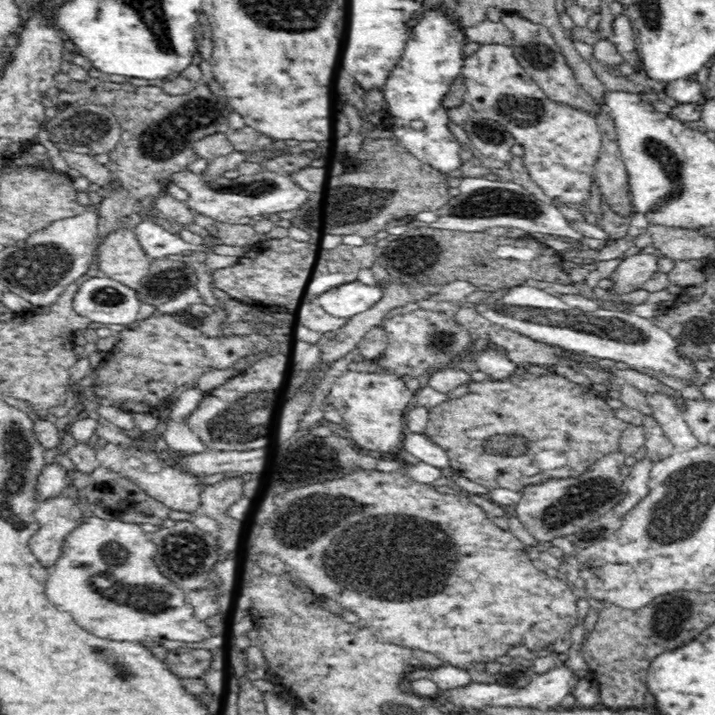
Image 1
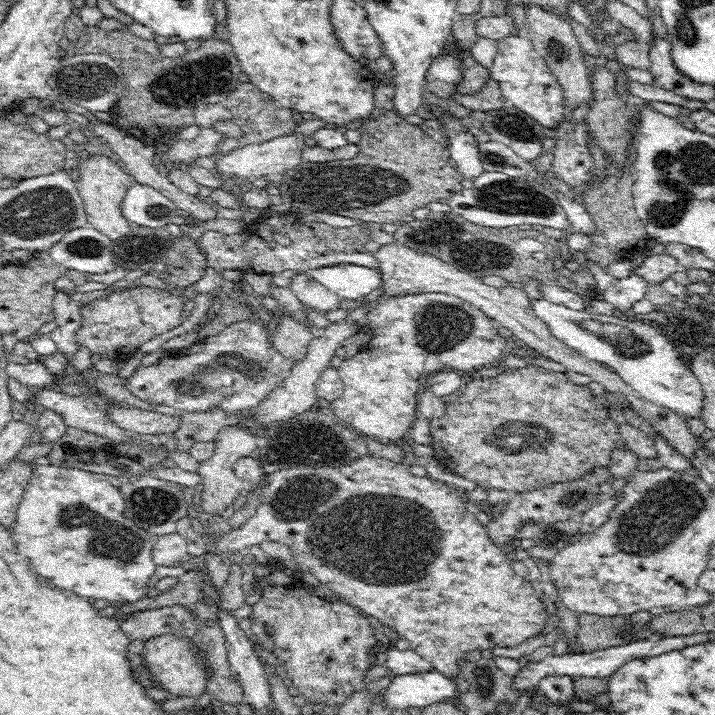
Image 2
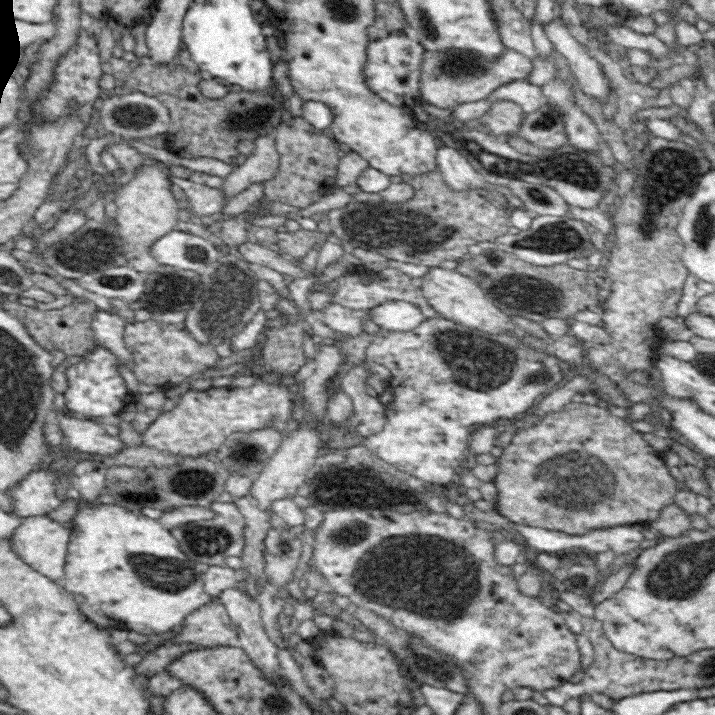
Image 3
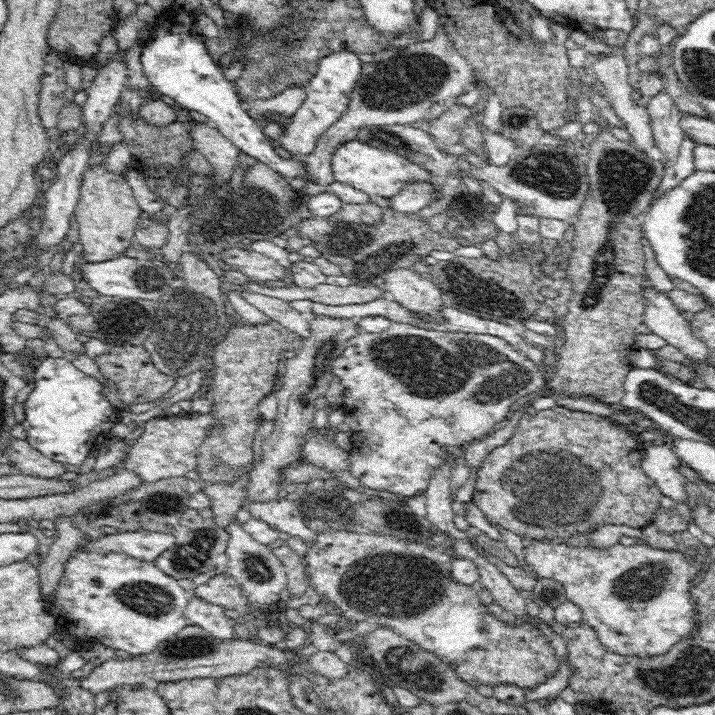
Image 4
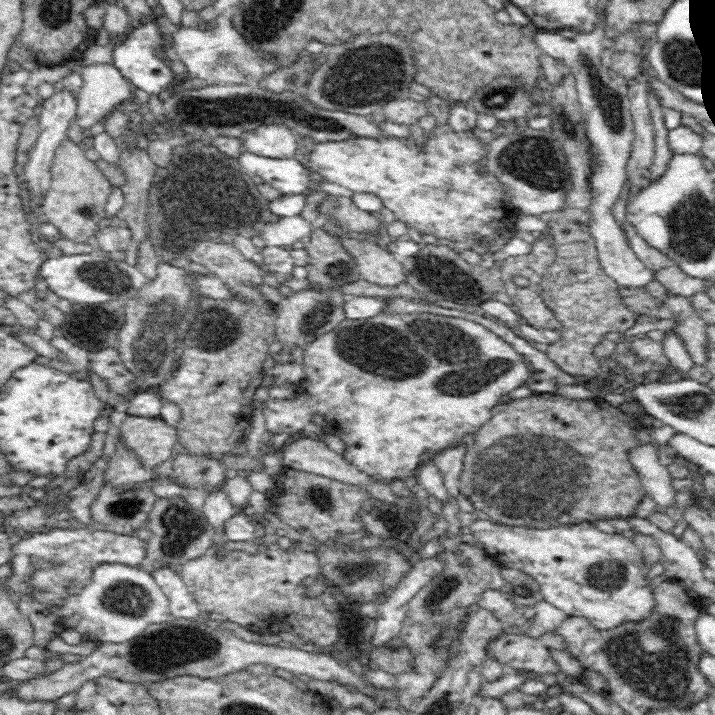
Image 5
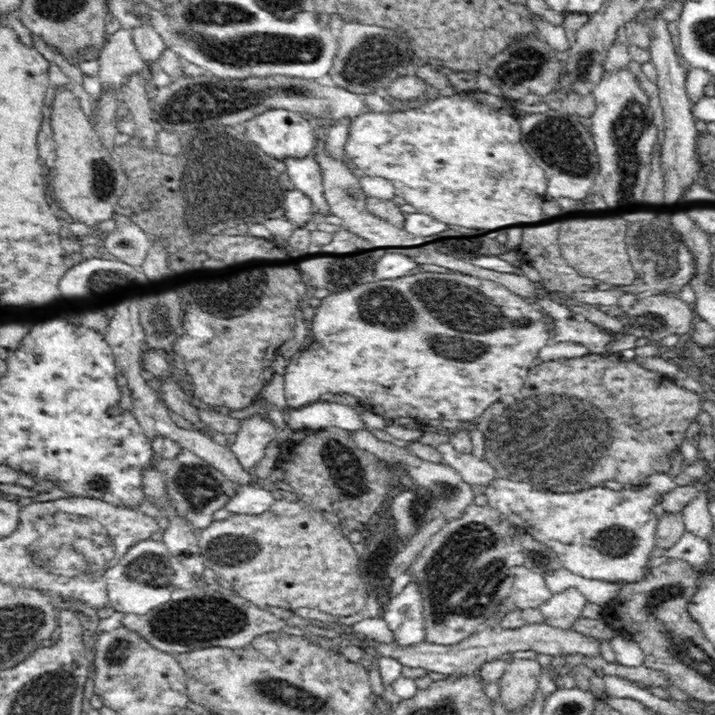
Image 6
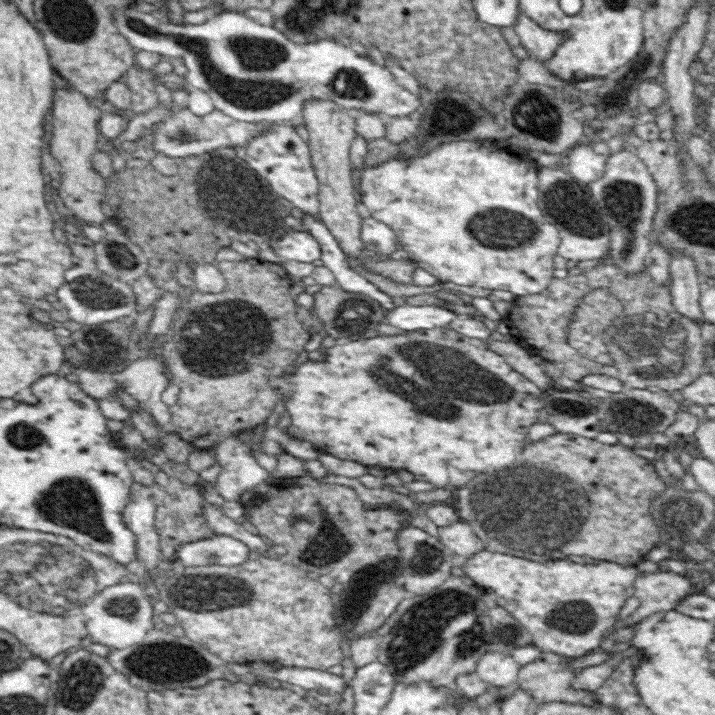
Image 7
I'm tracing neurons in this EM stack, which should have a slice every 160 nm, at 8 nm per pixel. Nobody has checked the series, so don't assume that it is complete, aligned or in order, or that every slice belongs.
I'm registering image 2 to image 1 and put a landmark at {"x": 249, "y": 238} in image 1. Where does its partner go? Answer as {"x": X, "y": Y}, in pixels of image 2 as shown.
{"x": 245, "y": 206}

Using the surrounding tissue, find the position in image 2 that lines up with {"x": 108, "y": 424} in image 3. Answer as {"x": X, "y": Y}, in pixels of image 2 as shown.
{"x": 65, "y": 387}

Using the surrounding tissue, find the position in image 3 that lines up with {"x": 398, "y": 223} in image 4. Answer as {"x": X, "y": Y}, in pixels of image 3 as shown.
{"x": 439, "y": 208}

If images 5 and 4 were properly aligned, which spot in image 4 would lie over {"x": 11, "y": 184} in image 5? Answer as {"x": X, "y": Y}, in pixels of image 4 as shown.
{"x": 41, "y": 184}

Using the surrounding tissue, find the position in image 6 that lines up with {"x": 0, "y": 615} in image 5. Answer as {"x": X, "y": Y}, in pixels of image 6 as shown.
{"x": 19, "y": 587}

